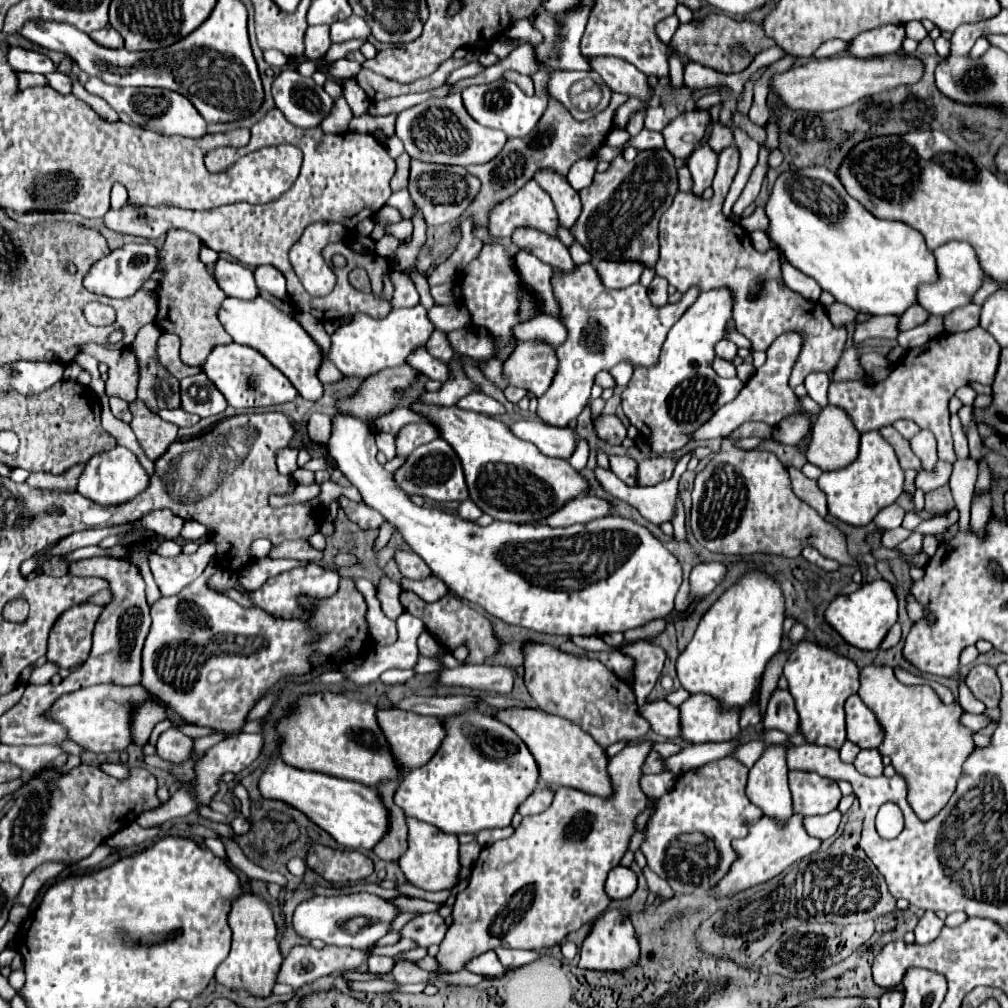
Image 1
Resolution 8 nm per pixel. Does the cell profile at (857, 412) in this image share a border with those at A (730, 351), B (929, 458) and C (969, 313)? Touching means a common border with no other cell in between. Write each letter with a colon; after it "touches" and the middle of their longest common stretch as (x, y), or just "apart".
A: apart
B: touches (935, 440)
C: touches (962, 330)

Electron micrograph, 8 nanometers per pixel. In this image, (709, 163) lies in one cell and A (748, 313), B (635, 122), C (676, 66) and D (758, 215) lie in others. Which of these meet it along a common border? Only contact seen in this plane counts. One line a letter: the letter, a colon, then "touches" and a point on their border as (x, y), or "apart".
A: touches (716, 168)
B: apart
C: apart
D: apart

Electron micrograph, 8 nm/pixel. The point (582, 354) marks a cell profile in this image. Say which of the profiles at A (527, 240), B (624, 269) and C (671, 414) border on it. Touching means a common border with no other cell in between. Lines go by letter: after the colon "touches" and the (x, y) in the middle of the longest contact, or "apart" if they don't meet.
A: touches (565, 271)
B: touches (604, 284)
C: touches (667, 335)

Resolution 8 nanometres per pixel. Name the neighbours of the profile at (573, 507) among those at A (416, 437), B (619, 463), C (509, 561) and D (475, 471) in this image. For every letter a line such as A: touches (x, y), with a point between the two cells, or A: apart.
A: apart
B: apart
C: touches (575, 523)
D: touches (563, 506)

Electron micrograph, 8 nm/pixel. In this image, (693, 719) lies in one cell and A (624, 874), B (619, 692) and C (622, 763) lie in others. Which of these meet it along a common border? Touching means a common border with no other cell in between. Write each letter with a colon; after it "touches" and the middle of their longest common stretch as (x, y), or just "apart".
A: apart
B: apart
C: apart

